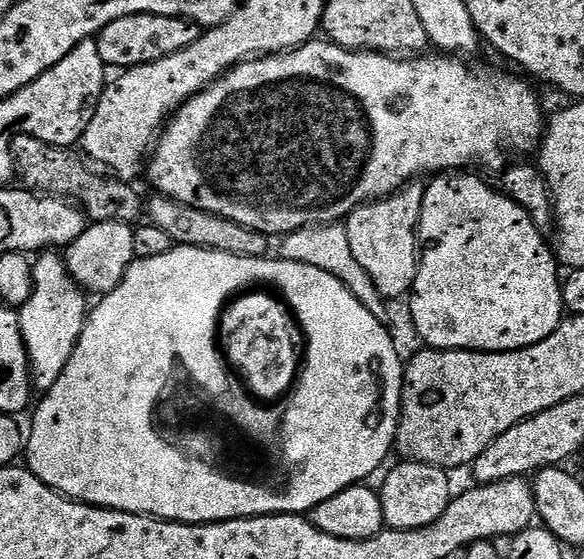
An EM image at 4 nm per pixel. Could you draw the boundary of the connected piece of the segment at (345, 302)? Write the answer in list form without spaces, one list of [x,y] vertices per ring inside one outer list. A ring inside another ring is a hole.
[[[173,246],[173,247],[172,247],[172,248],[171,248],[171,250],[169,250],[169,251],[168,251],[168,252],[167,252],[167,253],[166,253],[166,254],[161,254],[161,256],[159,256],[159,258],[146,258],[146,259],[145,259],[145,260],[137,260],[137,259],[135,259],[135,260],[133,260],[133,262],[132,262],[132,264],[131,264],[131,265],[130,265],[130,266],[129,266],[129,268],[128,268],[128,269],[127,269],[127,270],[126,270],[126,274],[125,274],[125,275],[124,275],[124,277],[123,277],[123,278],[122,278],[122,282],[121,282],[121,283],[120,283],[120,284],[119,284],[119,285],[118,285],[118,287],[117,287],[117,288],[116,288],[116,289],[115,289],[115,290],[113,290],[113,292],[110,292],[110,293],[108,293],[108,295],[107,295],[107,296],[105,296],[105,297],[103,297],[103,299],[101,299],[101,300],[100,300],[100,301],[99,301],[99,303],[97,303],[97,304],[100,304],[100,305],[98,305],[98,306],[97,306],[97,308],[96,308],[96,305],[95,305],[95,307],[93,307],[93,308],[92,308],[92,309],[91,309],[91,311],[89,311],[89,314],[88,314],[88,321],[86,321],[86,322],[85,322],[85,324],[84,324],[84,329],[83,329],[83,330],[82,330],[82,334],[81,334],[81,335],[80,335],[80,337],[79,337],[79,338],[78,338],[78,346],[77,346],[77,347],[76,347],[76,349],[75,349],[75,350],[74,350],[74,354],[70,354],[70,362],[66,362],[66,370],[62,370],[62,378],[58,378],[58,382],[54,382],[54,386],[53,386],[53,387],[52,387],[52,388],[50,388],[50,389],[47,389],[47,391],[45,391],[45,392],[44,392],[44,393],[43,393],[43,396],[44,396],[44,401],[42,401],[42,402],[41,402],[41,404],[40,404],[40,405],[38,405],[38,404],[39,404],[39,403],[37,403],[37,404],[36,404],[36,405],[35,405],[35,408],[36,408],[36,407],[37,407],[37,408],[36,408],[36,413],[34,413],[34,412],[35,412],[35,408],[34,408],[34,411],[33,411],[33,412],[32,412],[32,413],[31,413],[31,416],[32,416],[32,415],[33,415],[33,416],[32,416],[32,432],[31,432],[31,428],[30,428],[30,431],[29,431],[29,432],[28,432],[28,433],[27,433],[27,436],[26,436],[26,460],[27,460],[27,456],[28,456],[28,461],[26,461],[26,467],[27,467],[27,469],[28,469],[28,471],[29,471],[29,472],[32,472],[32,473],[34,473],[34,475],[35,475],[35,476],[36,476],[36,477],[37,477],[37,478],[38,478],[38,479],[39,479],[39,480],[41,480],[41,481],[42,481],[42,482],[46,482],[46,486],[50,486],[50,487],[51,487],[51,488],[53,488],[53,489],[54,489],[54,491],[56,491],[56,492],[61,492],[61,494],[63,494],[63,496],[69,496],[69,497],[70,497],[70,498],[71,498],[71,500],[79,500],[79,501],[81,501],[81,502],[83,502],[83,503],[85,503],[85,504],[94,504],[94,505],[96,505],[96,507],[97,507],[97,508],[117,508],[117,510],[118,510],[118,511],[120,511],[120,512],[139,512],[139,513],[140,513],[140,515],[141,515],[141,516],[154,516],[154,517],[156,517],[156,519],[157,519],[157,520],[174,520],[174,521],[176,521],[176,523],[177,523],[177,524],[216,524],[216,523],[217,523],[217,522],[218,522],[218,521],[219,521],[219,520],[245,520],[245,518],[246,518],[246,517],[247,517],[247,516],[279,516],[279,515],[281,515],[281,514],[308,514],[308,513],[311,513],[311,511],[312,511],[312,509],[313,509],[313,508],[316,508],[316,507],[318,507],[318,505],[320,505],[320,504],[321,504],[321,503],[322,503],[322,502],[326,502],[326,498],[334,498],[334,494],[338,494],[338,493],[339,493],[339,492],[341,492],[341,491],[342,491],[342,490],[346,490],[346,489],[347,489],[347,488],[350,488],[350,487],[353,487],[353,486],[360,486],[360,485],[363,485],[363,484],[364,484],[364,483],[365,483],[365,481],[367,481],[367,480],[364,480],[364,479],[366,479],[366,478],[367,478],[367,476],[372,476],[372,475],[374,475],[374,474],[375,474],[375,472],[376,472],[376,471],[378,471],[378,470],[379,470],[379,468],[380,468],[380,467],[382,467],[382,468],[381,468],[381,469],[383,469],[383,468],[384,468],[384,467],[385,467],[385,464],[384,464],[384,459],[386,459],[386,458],[387,458],[387,456],[388,456],[388,455],[390,455],[390,454],[391,454],[391,455],[393,455],[393,452],[394,452],[394,445],[395,445],[395,443],[396,443],[396,427],[397,427],[397,426],[398,426],[398,422],[399,422],[399,421],[400,421],[400,396],[401,396],[401,395],[402,395],[402,393],[404,393],[404,370],[405,370],[405,367],[406,367],[406,364],[405,364],[405,361],[404,361],[404,360],[403,360],[403,359],[402,359],[402,360],[401,360],[401,361],[400,361],[400,356],[399,356],[399,354],[398,354],[398,353],[396,353],[396,344],[395,344],[395,342],[394,342],[394,341],[392,341],[392,336],[391,336],[391,334],[390,334],[390,333],[388,333],[388,332],[387,332],[387,331],[389,331],[389,329],[388,329],[388,328],[387,328],[387,327],[386,327],[386,325],[384,325],[384,324],[383,324],[383,323],[382,323],[382,322],[380,322],[380,321],[379,321],[379,320],[378,320],[378,319],[377,319],[377,318],[374,318],[374,316],[373,316],[373,314],[370,314],[370,312],[369,312],[369,310],[366,310],[366,307],[364,307],[364,306],[362,306],[362,302],[360,302],[360,301],[359,301],[359,300],[358,300],[358,298],[356,298],[356,297],[355,297],[355,296],[354,296],[354,294],[352,294],[352,293],[351,293],[351,292],[350,292],[350,290],[349,290],[349,289],[348,289],[348,288],[347,288],[347,286],[345,286],[345,285],[344,285],[344,284],[343,284],[343,283],[342,283],[342,282],[340,282],[340,281],[339,281],[339,280],[338,280],[338,278],[334,278],[334,276],[333,276],[333,274],[328,274],[328,273],[327,273],[327,272],[326,272],[326,270],[322,270],[322,269],[318,269],[318,267],[317,267],[317,266],[310,266],[310,265],[304,265],[304,264],[303,264],[303,263],[302,263],[302,262],[294,262],[294,261],[288,261],[288,260],[283,260],[283,259],[281,259],[281,258],[274,258],[274,260],[272,260],[272,259],[273,259],[273,258],[265,258],[265,257],[262,257],[262,256],[259,256],[259,257],[258,257],[258,258],[246,258],[246,257],[245,257],[245,256],[235,256],[235,255],[234,255],[234,254],[226,254],[226,253],[225,253],[225,252],[215,252],[215,251],[214,251],[214,250],[206,250],[206,249],[205,249],[205,248],[186,248],[186,247],[183,247],[183,246]],[[264,284],[273,284],[273,286],[274,286],[274,287],[276,287],[276,288],[277,288],[277,290],[276,290],[276,289],[275,289],[275,291],[276,291],[276,292],[277,292],[277,293],[279,293],[279,295],[280,295],[280,296],[281,296],[281,297],[283,297],[283,299],[284,299],[284,300],[285,300],[285,301],[286,301],[286,303],[287,303],[287,305],[288,305],[288,307],[289,307],[289,309],[291,309],[291,311],[292,311],[292,312],[293,312],[293,313],[294,313],[294,316],[295,316],[295,319],[296,319],[296,320],[297,320],[297,321],[298,321],[298,324],[299,324],[299,327],[300,327],[300,328],[301,328],[301,329],[302,329],[302,332],[303,332],[303,335],[304,335],[304,332],[305,332],[305,334],[306,334],[306,335],[308,335],[308,356],[309,356],[309,358],[310,358],[310,359],[312,359],[312,369],[310,369],[310,370],[309,370],[309,372],[308,372],[308,377],[306,377],[306,378],[305,378],[305,380],[304,380],[304,377],[303,377],[303,379],[301,379],[301,380],[300,380],[300,381],[299,381],[299,383],[297,383],[297,384],[296,384],[296,385],[295,385],[295,388],[294,388],[294,391],[293,391],[293,392],[292,392],[292,393],[291,393],[291,396],[292,396],[292,395],[293,395],[293,396],[292,396],[292,400],[291,400],[291,399],[289,399],[289,400],[288,400],[288,401],[287,401],[287,405],[288,405],[288,409],[289,409],[289,410],[290,410],[290,414],[291,414],[291,415],[292,415],[292,416],[293,416],[293,418],[294,418],[294,444],[295,444],[295,447],[296,447],[296,448],[297,448],[297,449],[300,449],[300,448],[308,448],[308,464],[307,464],[307,462],[306,462],[306,461],[304,461],[304,460],[303,460],[303,458],[297,458],[297,459],[296,459],[296,461],[295,461],[295,462],[294,462],[294,470],[296,470],[296,476],[292,476],[292,481],[290,481],[290,487],[288,487],[288,492],[284,492],[284,496],[272,496],[272,492],[260,492],[260,488],[248,488],[248,484],[232,484],[232,474],[225,474],[225,473],[224,473],[224,472],[223,472],[223,471],[221,471],[221,472],[208,472],[208,468],[204,468],[204,464],[196,464],[196,463],[195,463],[195,462],[189,462],[189,460],[184,460],[184,456],[180,456],[180,452],[176,452],[176,451],[175,451],[175,450],[173,450],[173,449],[172,449],[172,448],[168,448],[168,444],[163,444],[163,442],[162,442],[162,441],[161,441],[161,440],[160,440],[160,439],[158,439],[158,438],[157,438],[157,437],[156,437],[156,432],[152,432],[152,404],[153,404],[153,403],[154,403],[154,402],[155,402],[155,401],[156,401],[156,392],[160,392],[160,388],[164,388],[164,379],[165,379],[165,378],[167,378],[167,376],[168,376],[168,368],[172,368],[172,360],[177,360],[177,359],[178,359],[178,358],[179,358],[179,360],[184,360],[184,364],[188,364],[188,368],[192,368],[192,376],[196,376],[196,380],[200,380],[200,384],[208,384],[208,392],[209,392],[209,393],[210,393],[210,394],[218,394],[218,395],[219,395],[219,396],[221,396],[221,395],[222,395],[222,394],[223,394],[223,393],[224,393],[224,387],[225,387],[225,386],[226,386],[226,378],[227,378],[227,377],[228,377],[228,375],[230,375],[230,372],[229,372],[229,369],[228,369],[228,368],[227,368],[227,367],[226,367],[226,360],[225,360],[225,357],[224,357],[224,356],[223,356],[223,355],[222,355],[222,352],[221,352],[221,349],[220,349],[220,348],[219,348],[219,347],[218,347],[218,325],[219,325],[219,323],[220,323],[220,321],[221,321],[221,319],[222,319],[222,313],[223,313],[223,311],[224,311],[224,309],[225,309],[225,307],[226,307],[226,305],[227,305],[227,304],[228,304],[228,303],[229,303],[229,301],[231,301],[231,300],[232,300],[232,299],[233,299],[233,297],[235,297],[235,296],[236,296],[236,295],[237,295],[237,293],[239,293],[239,292],[240,292],[240,291],[241,291],[241,290],[244,290],[244,289],[247,289],[247,288],[248,288],[248,287],[249,287],[249,286],[268,286],[268,285],[264,285]]]

